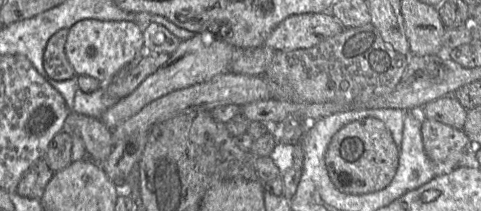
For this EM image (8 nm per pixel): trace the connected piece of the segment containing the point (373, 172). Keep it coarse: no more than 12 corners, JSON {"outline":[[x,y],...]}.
{"outline":[[379,119],[332,138],[328,175],[345,194],[392,182],[400,152]]}

